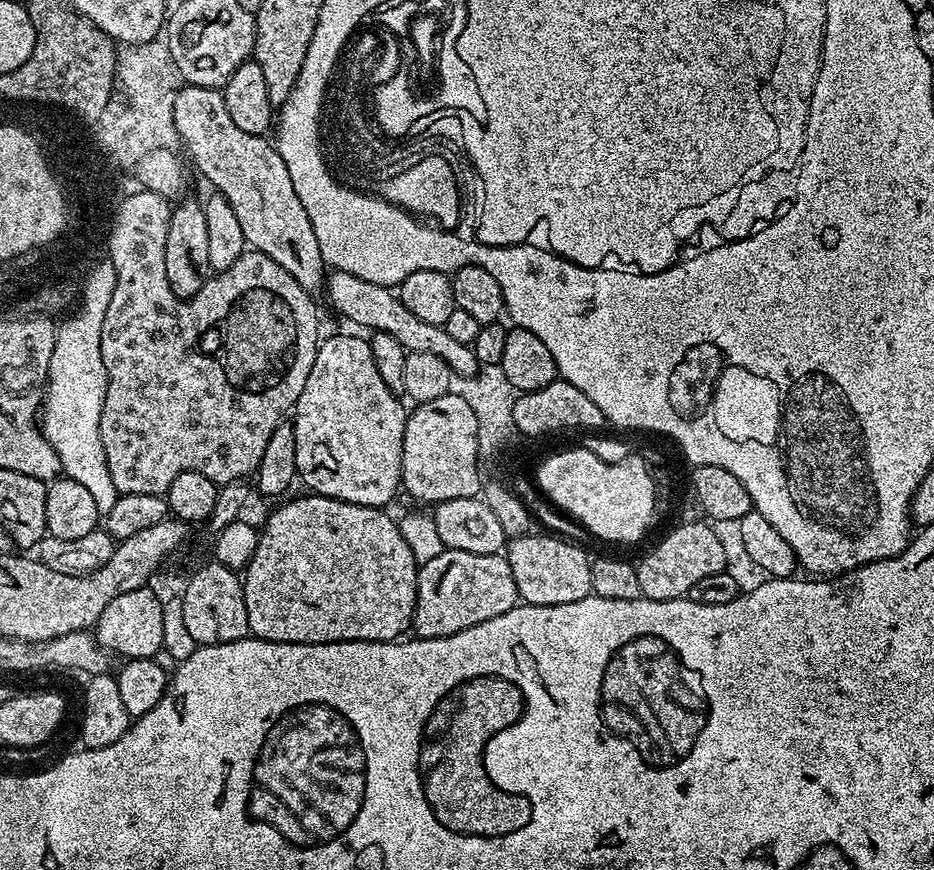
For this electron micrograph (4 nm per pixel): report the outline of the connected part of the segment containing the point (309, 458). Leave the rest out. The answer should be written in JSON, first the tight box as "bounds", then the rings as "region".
{"bounds":[291,336,406,509],"region":[[[332,336],[317,347],[310,378],[291,421],[297,451],[296,471],[305,489],[351,504],[383,509],[401,491],[406,408],[382,382],[372,345],[360,336]]]}

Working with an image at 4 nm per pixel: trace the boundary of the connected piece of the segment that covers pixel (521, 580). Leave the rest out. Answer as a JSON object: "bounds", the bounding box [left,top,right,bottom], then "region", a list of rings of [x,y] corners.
{"bounds":[506,534,592,606],"region":[[[556,534],[546,536],[517,536],[506,544],[508,565],[514,574],[520,600],[525,604],[558,606],[566,602],[578,602],[592,595],[590,566],[592,560],[583,552],[581,545],[569,542]]]}

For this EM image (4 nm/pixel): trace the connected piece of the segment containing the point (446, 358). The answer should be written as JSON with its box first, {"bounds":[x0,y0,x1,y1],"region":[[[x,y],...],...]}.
{"bounds":[326,270,478,376],"region":[[[335,270],[329,271],[326,276],[326,293],[328,300],[348,320],[368,328],[372,332],[385,332],[398,342],[408,353],[414,354],[435,354],[442,358],[446,366],[457,376],[474,375],[478,371],[478,361],[469,345],[458,342],[453,335],[448,334],[445,325],[422,322],[399,298],[399,295],[392,288],[384,288],[381,284],[366,282],[366,278],[358,278],[354,274],[346,274]]]}

